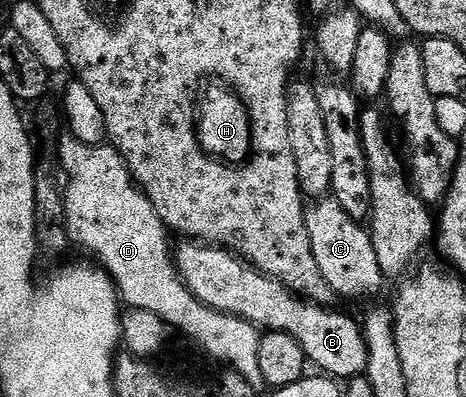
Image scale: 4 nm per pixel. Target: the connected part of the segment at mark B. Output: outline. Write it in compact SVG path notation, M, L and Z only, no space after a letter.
M183 240L180 243L173 254L175 268L183 278L183 283L193 292L193 296L197 296L197 300L201 300L209 308L219 310L223 314L243 318L260 331L276 330L293 336L293 340L297 340L297 344L305 352L308 363L314 369L315 366L319 369L316 371L322 372L332 379L350 380L366 371L367 345L358 321L354 322L353 319L346 318L345 315L338 314L335 310L327 310L331 308L324 308L322 305L308 302L302 297L292 294L276 278L270 278L268 274L261 273L260 270L240 258L238 254L233 254L226 248L204 244L198 240Z

